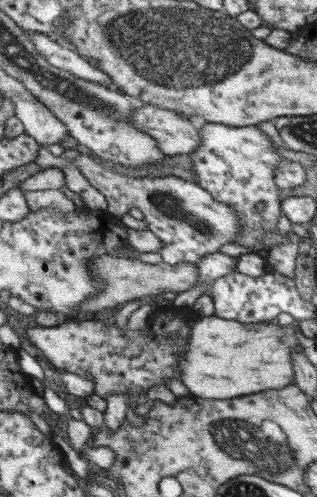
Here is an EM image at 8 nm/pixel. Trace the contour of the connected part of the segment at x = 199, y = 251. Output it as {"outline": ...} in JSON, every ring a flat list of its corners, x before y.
{"outline":[[75,158,73,162,89,184,103,194,109,215,120,218,129,208,141,211,146,229,153,232,163,244,158,252,164,263,194,264,207,254,219,253,221,246,233,243,239,234,239,217,235,211,229,205,213,199,195,183,173,175,131,178,91,158]]}

